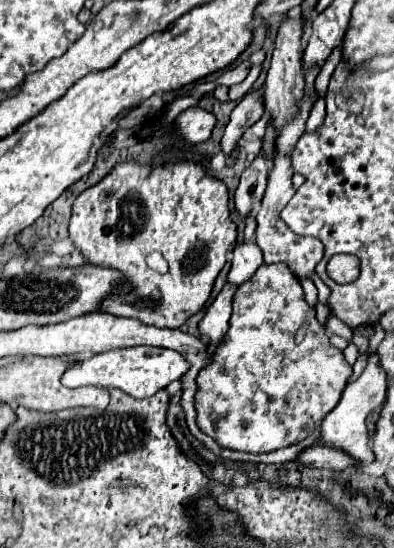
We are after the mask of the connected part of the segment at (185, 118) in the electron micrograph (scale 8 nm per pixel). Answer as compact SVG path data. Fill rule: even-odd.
M188 108L174 122L176 132L182 136L182 140L186 140L190 144L208 140L214 124L216 124L214 114L210 114L202 108Z

